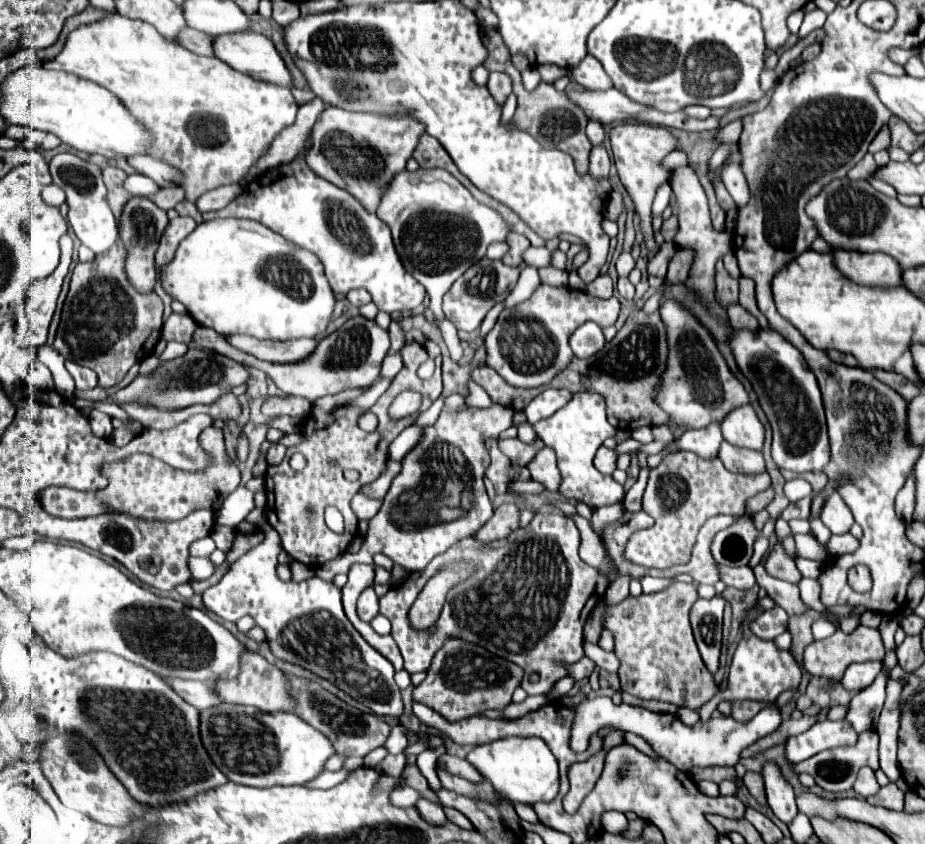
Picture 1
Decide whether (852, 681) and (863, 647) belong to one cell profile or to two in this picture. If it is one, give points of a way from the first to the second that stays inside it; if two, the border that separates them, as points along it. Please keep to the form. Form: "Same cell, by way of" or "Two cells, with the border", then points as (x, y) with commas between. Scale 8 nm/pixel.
Two cells, with the border (842, 681), (843, 675), (845, 674), (845, 671), (848, 669), (848, 666), (850, 666), (850, 664), (867, 662), (873, 659), (882, 661)

